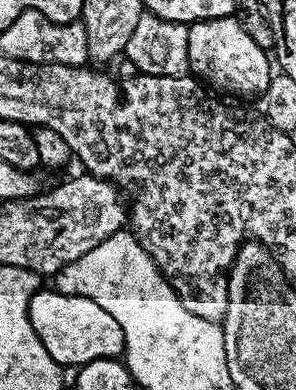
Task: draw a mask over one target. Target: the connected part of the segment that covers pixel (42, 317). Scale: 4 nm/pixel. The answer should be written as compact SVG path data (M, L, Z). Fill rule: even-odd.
M40 289L31 299L29 321L37 337L41 337L41 345L45 345L49 357L64 369L78 369L94 359L119 359L123 354L125 333L121 333L117 317L101 309L101 305L89 297L67 295L56 289Z

